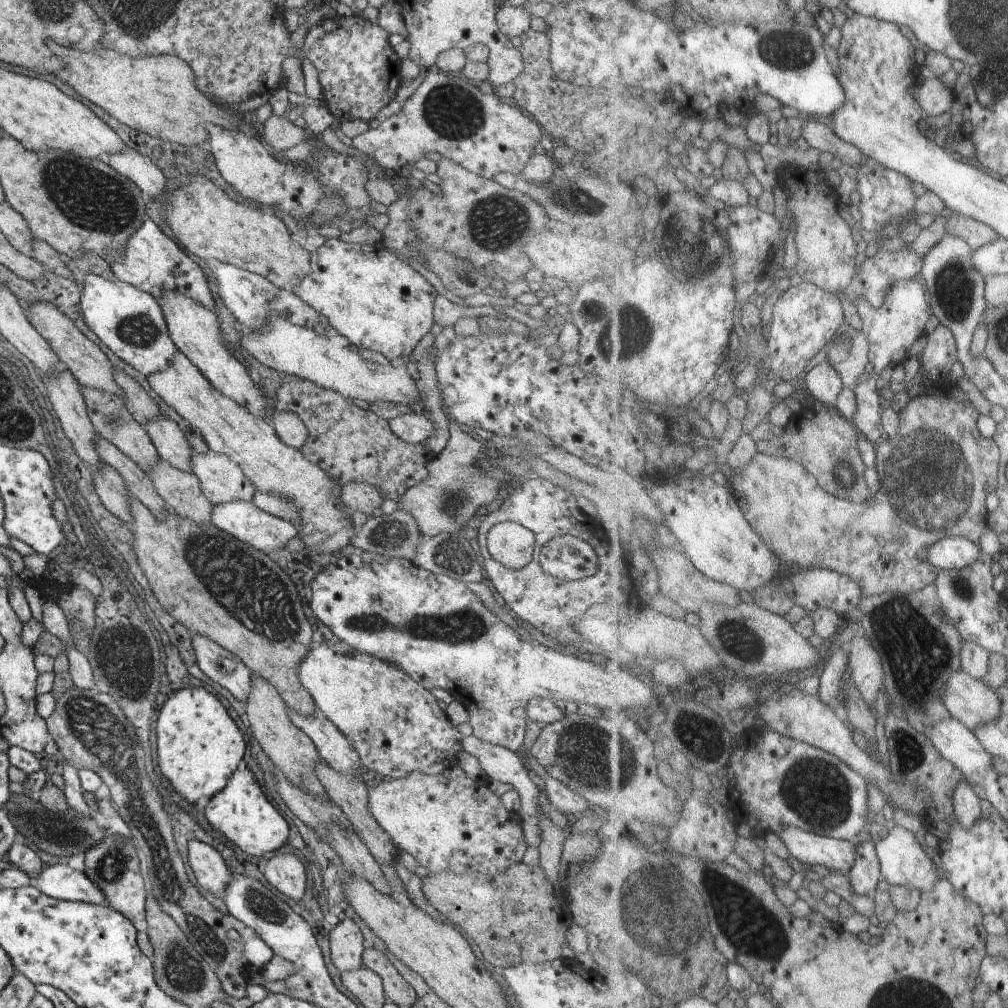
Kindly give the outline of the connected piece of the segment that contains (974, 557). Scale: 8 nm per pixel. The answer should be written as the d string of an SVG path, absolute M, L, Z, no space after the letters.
M949 537L931 547L929 558L936 568L964 569L973 566L983 556L978 543L967 537Z

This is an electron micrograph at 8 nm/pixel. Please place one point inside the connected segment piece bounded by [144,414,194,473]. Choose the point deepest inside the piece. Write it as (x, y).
(171, 445)

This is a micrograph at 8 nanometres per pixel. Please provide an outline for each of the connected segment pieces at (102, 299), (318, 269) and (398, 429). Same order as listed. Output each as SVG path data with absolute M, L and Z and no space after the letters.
M91 273L85 276L83 282L84 288L82 288L79 308L84 323L93 334L96 334L97 338L100 338L103 346L106 346L123 362L126 362L126 364L132 366L137 372L146 377L163 371L169 366L177 347L171 340L161 307L157 304L157 300L154 297L119 279L110 282Z
M330 236L322 246L311 253L309 264L309 274L292 290L293 294L312 306L320 315L324 315L330 327L346 337L350 345L379 352L388 361L392 361L417 351L418 343L430 332L435 322L433 305L439 294L412 266L390 254L384 244L358 245Z
M421 409L416 413L404 414L389 420L389 428L397 438L406 443L426 443L433 435L433 422Z

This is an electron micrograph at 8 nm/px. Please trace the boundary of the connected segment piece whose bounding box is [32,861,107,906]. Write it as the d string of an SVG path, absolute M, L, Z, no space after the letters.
M65 861L60 862L55 866L46 867L43 872L40 872L36 877L32 878L32 886L36 888L41 894L62 901L77 901L94 905L107 906L105 897L101 891L83 874L72 870Z

